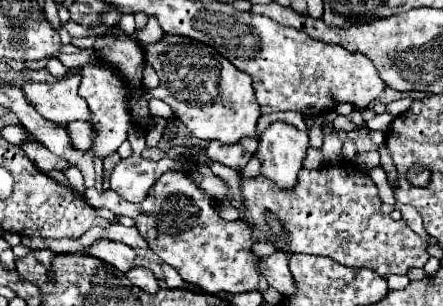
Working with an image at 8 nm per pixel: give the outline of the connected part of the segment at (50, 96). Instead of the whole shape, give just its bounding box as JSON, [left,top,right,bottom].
[22,69,90,125]

